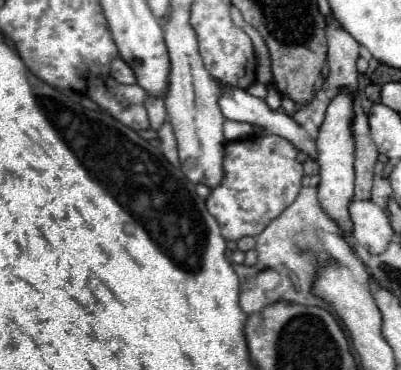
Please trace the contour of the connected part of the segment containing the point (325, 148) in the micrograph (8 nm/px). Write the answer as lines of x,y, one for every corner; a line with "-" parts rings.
337,93
327,107
325,121
319,127
319,135
315,139
317,145
317,165
319,165
319,185
317,185
317,195
323,211
327,217
331,217
343,237
347,239
353,231
353,223
349,219
349,203
353,201
353,185
355,185
355,139
351,133
351,121
353,121
353,95
351,93

